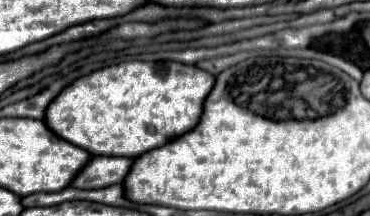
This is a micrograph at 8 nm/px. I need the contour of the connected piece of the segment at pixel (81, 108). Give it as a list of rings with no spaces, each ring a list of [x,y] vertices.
[[[143,60],[119,62],[119,64],[113,64],[113,66],[99,68],[99,70],[91,72],[91,74],[85,74],[85,76],[73,80],[69,86],[65,86],[65,88],[59,92],[59,96],[47,106],[47,110],[45,110],[45,120],[43,120],[43,122],[45,122],[59,138],[63,138],[63,140],[67,140],[67,142],[71,142],[71,144],[87,150],[89,154],[91,154],[91,152],[109,152],[111,156],[137,158],[137,156],[141,156],[141,154],[145,154],[145,152],[149,152],[149,150],[153,150],[153,148],[157,148],[157,146],[163,146],[163,144],[169,142],[169,140],[173,140],[173,138],[189,132],[191,128],[195,128],[195,124],[199,122],[199,114],[203,112],[203,98],[205,98],[205,94],[211,92],[211,90],[209,90],[211,84],[215,84],[215,80],[213,80],[211,74],[207,74],[205,70],[199,70],[199,68],[195,68],[195,66],[187,66],[187,64],[179,64],[179,62],[143,62]]]

